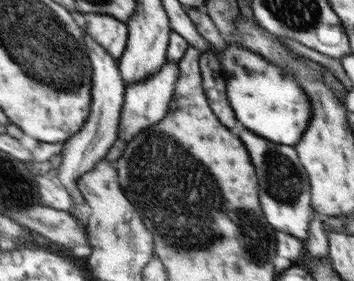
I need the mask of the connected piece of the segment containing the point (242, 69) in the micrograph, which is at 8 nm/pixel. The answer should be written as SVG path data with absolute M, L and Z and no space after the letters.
M228 44L220 52L220 63L224 63L227 69L231 107L236 112L236 119L240 119L248 131L287 146L295 146L300 142L312 119L312 101L304 87L300 87L290 73L284 73L262 55L234 44Z

